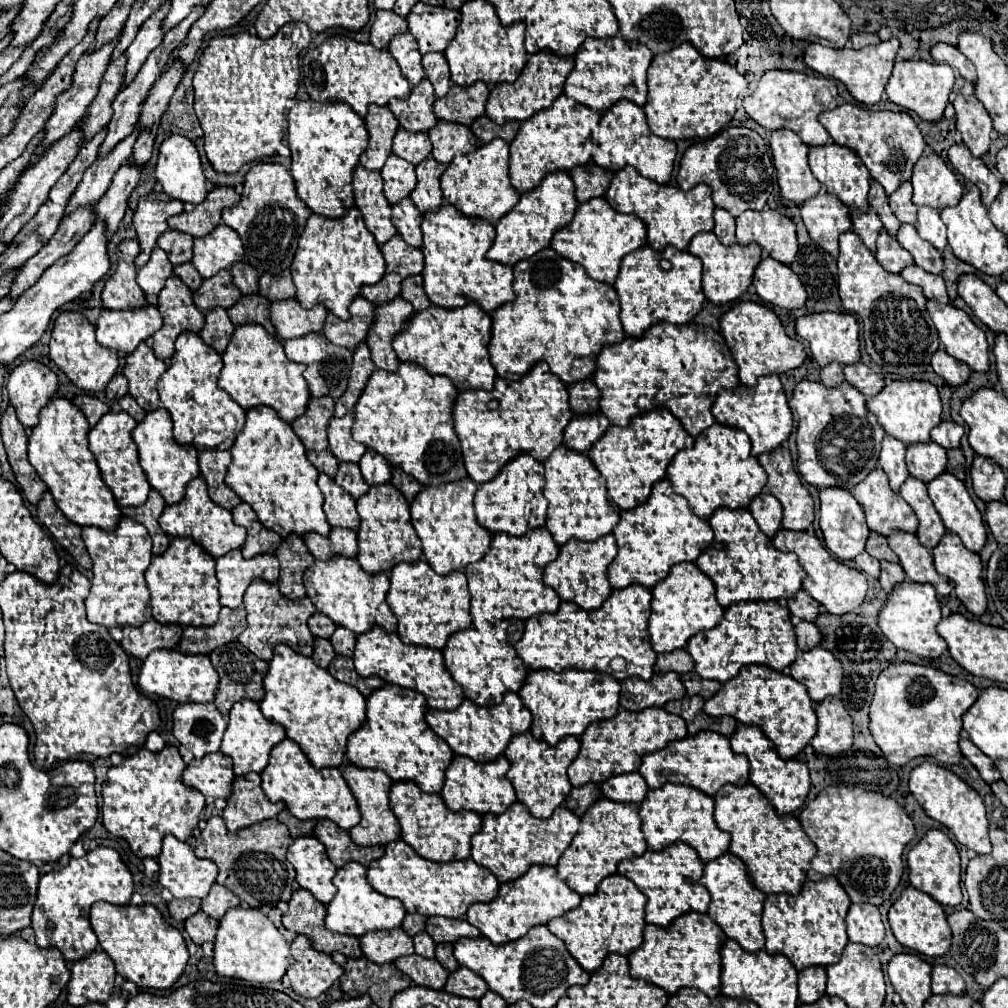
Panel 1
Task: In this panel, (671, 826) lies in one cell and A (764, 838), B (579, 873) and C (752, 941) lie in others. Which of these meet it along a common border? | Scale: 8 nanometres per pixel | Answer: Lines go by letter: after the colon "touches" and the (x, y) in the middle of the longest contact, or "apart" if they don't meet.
A: touches (718, 825)
B: touches (642, 828)
C: touches (716, 857)

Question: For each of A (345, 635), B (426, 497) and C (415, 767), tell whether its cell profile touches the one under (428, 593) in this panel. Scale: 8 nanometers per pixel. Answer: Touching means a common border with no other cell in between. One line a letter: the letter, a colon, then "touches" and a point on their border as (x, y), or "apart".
A: apart
B: touches (436, 571)
C: apart

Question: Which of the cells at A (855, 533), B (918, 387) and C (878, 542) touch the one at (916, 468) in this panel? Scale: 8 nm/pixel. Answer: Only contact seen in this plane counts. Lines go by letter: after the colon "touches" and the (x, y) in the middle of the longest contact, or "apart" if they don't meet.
A: apart
B: touches (916, 442)
C: apart

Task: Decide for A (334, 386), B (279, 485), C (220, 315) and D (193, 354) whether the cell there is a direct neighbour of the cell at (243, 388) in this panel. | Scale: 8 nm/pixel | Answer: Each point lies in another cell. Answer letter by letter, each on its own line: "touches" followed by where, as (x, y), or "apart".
A: touches (300, 363)
B: touches (272, 409)
C: touches (229, 341)
D: touches (224, 389)

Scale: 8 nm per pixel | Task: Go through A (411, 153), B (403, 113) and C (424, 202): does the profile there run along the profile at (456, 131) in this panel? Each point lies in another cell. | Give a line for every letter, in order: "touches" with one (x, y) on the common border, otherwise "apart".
A: touches (431, 143)
B: touches (432, 126)
C: touches (438, 161)

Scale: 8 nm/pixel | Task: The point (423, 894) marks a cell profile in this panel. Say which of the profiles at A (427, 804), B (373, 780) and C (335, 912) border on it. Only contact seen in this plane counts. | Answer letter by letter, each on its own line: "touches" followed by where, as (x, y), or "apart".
A: touches (430, 859)
B: touches (392, 841)
C: touches (383, 893)

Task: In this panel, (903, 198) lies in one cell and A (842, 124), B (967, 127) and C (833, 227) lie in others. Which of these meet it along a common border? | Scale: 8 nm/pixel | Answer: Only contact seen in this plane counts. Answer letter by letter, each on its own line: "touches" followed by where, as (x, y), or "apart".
A: touches (898, 186)
B: apart
C: apart

